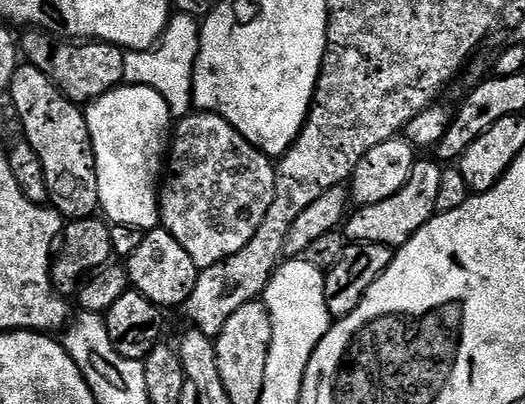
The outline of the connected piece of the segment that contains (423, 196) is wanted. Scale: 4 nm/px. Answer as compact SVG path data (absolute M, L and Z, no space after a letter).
M417 160L416 164L412 166L410 179L406 179L402 191L390 195L390 199L382 199L382 203L359 206L355 210L357 213L354 214L355 212L353 212L347 218L347 240L352 243L361 241L378 243L379 245L387 245L389 247L399 247L406 244L426 222L436 216L438 187L442 184L443 174L444 169L435 160Z

